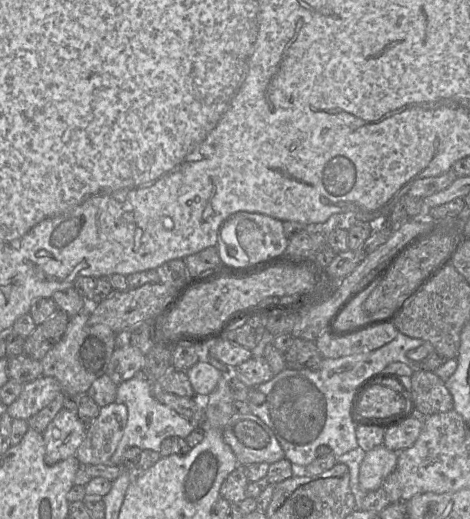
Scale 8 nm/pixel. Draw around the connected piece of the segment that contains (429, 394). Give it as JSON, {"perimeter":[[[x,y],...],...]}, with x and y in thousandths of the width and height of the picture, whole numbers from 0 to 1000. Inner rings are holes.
{"perimeter":[[[881,713],[870,728],[870,742],[894,803],[964,788],[964,767],[947,736],[921,715]]]}

